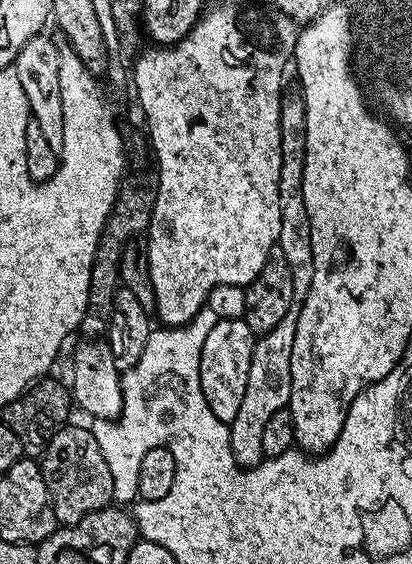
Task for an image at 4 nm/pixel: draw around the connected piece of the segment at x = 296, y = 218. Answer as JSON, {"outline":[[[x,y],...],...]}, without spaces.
{"outline":[[[287,93],[282,99],[282,111],[280,112],[280,236],[278,245],[284,252],[284,260],[288,260],[288,268],[292,268],[292,308],[284,315],[284,320],[272,328],[272,332],[261,335],[255,341],[252,352],[252,364],[248,368],[248,388],[244,388],[244,400],[240,400],[240,408],[236,416],[228,423],[228,441],[232,448],[234,465],[238,468],[258,466],[262,460],[264,448],[264,428],[268,420],[277,410],[287,409],[290,405],[290,393],[292,392],[292,340],[296,340],[296,320],[300,320],[300,308],[302,301],[308,296],[308,288],[312,284],[312,272],[314,261],[312,260],[312,228],[308,220],[308,208],[304,208],[304,152],[306,151],[306,105],[302,102],[301,93]]]}

